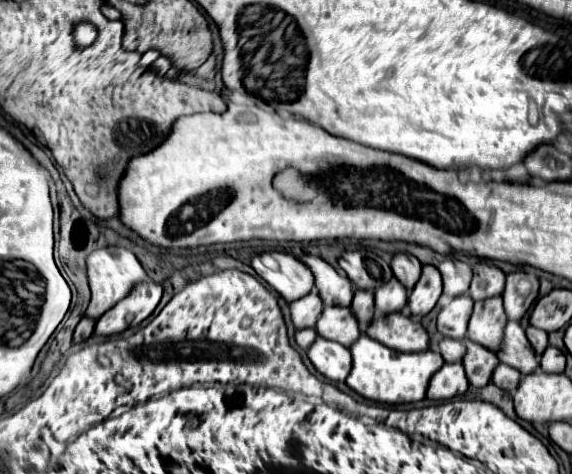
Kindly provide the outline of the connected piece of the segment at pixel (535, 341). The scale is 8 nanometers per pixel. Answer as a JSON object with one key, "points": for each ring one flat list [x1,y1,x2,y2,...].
{"points":[[527,327,527,339,531,341,533,349,537,355,543,355,543,351,547,349,547,333,541,331,541,329,535,329,535,327]]}

